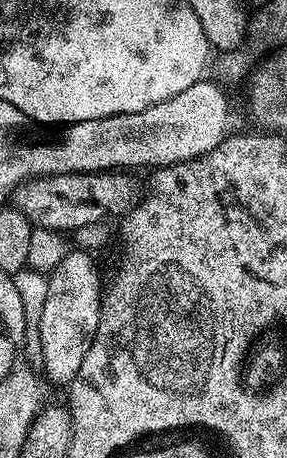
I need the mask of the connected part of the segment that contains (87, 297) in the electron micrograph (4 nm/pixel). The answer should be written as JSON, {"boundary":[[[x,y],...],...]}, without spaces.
{"boundary":[[[68,250],[63,260],[50,272],[47,284],[49,297],[45,297],[45,309],[41,313],[39,330],[39,355],[43,358],[41,371],[48,380],[70,385],[85,361],[85,353],[91,348],[91,339],[97,333],[99,312],[103,310],[99,267],[90,250]]]}

